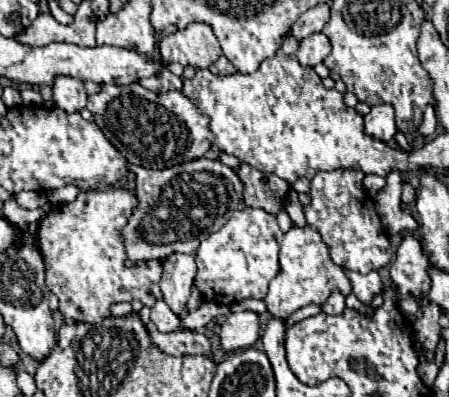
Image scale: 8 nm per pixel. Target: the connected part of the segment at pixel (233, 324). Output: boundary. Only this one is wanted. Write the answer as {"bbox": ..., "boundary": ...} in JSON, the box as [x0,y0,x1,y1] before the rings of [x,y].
{"bbox":[221,312,259,352],"boundary":[[[231,312],[221,326],[221,348],[225,352],[235,352],[249,348],[259,338],[259,316],[257,312]]]}

